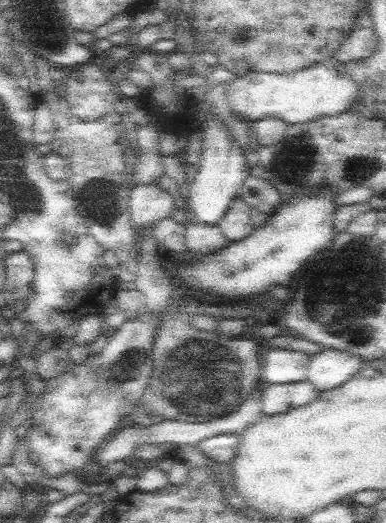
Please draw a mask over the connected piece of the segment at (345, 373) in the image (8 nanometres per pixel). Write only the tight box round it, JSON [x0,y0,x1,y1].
[307,349,362,393]

